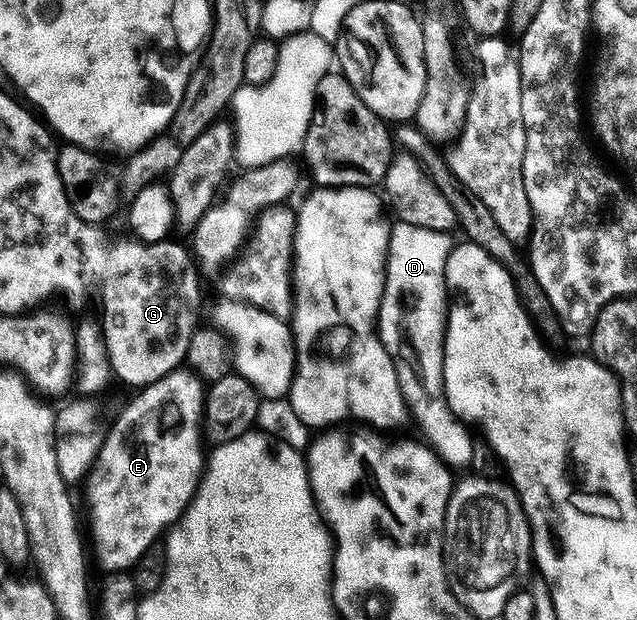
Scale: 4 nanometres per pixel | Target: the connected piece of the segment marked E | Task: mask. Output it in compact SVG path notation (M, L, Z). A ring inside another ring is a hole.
M179 367L172 370L168 375L161 377L156 383L139 388L138 393L122 410L118 413L118 418L114 421L114 426L106 435L106 439L102 439L100 448L96 454L96 460L88 473L88 482L90 486L86 489L86 497L90 500L90 533L94 536L94 549L92 545L92 553L98 556L98 561L104 568L110 569L106 571L130 571L137 566L138 560L145 555L150 549L155 548L154 541L163 536L173 526L174 522L182 516L183 509L190 505L190 499L194 496L194 492L198 490L200 474L204 469L204 457L198 450L198 437L200 441L200 418L203 416L206 408L206 389L203 388L202 378L191 373L189 368Z

